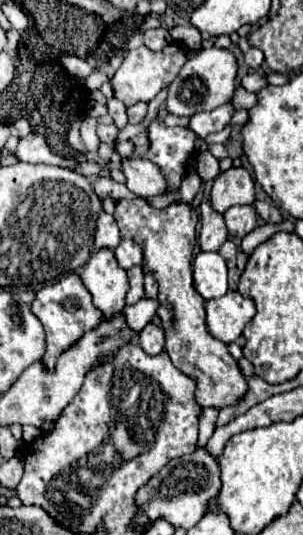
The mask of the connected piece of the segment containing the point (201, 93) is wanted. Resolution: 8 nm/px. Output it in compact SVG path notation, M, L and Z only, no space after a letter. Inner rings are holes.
M212 47L212 49L202 49L200 53L192 55L184 63L184 67L180 69L178 77L168 87L168 99L166 99L168 113L180 115L180 117L190 117L190 115L196 115L200 111L212 111L218 105L228 103L234 95L234 89L236 89L236 73L238 73L236 69L238 69L236 57L228 49ZM184 87L188 87L192 91L192 99L184 99L180 95L180 91Z

